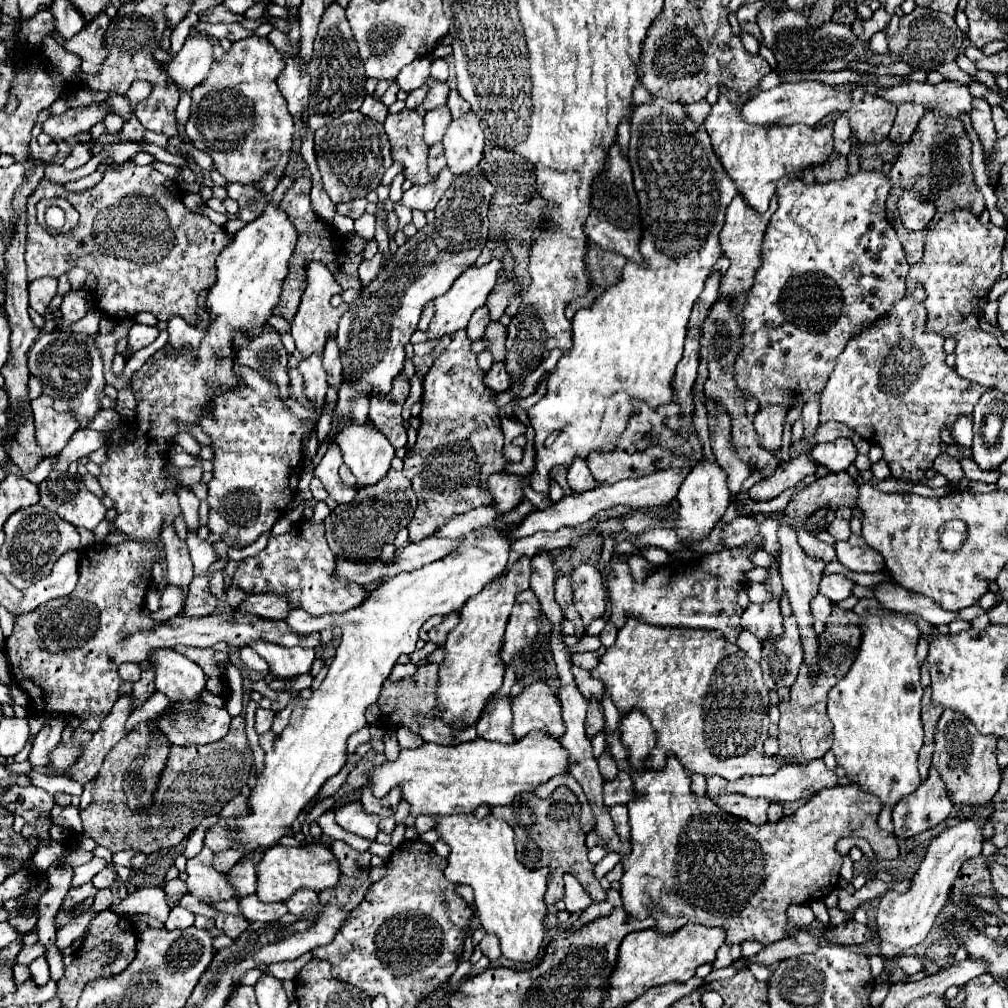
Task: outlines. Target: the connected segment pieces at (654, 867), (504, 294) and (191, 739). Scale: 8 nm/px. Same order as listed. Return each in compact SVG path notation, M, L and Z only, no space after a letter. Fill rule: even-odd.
M641 712L625 714L619 722L619 730L621 742L629 752L629 764L633 768L631 778L639 794L633 802L627 804L633 850L623 860L625 874L619 880L623 910L629 916L639 919L653 914L655 930L665 936L693 922L701 926L723 928L727 934L725 944L757 940L763 946L767 946L800 931L797 928L787 930L785 918L789 904L809 904L813 900L825 898L839 886L841 856L837 854L835 844L843 836L867 838L877 858L893 860L899 856L895 836L877 826L881 802L877 802L875 796L861 792L855 784L825 788L807 804L803 804L795 814L781 818L777 824L767 822L763 826L755 826L747 820L725 814L713 800L693 794L689 788L689 772L681 768L681 762L675 756L669 756L665 768L647 770L645 756L655 746L655 732Z
M501 274L501 278L497 280L495 288L491 290L491 294L489 294L489 298L487 298L489 318L499 320L499 318L503 316L503 312L505 312L505 308L507 308L509 300L511 300L515 294L517 294L517 290L515 290L513 282L511 282L505 274Z
M203 700L173 704L173 712L167 712L167 716L159 720L159 728L169 742L177 746L217 742L227 734L229 724L231 716L225 708L205 704Z

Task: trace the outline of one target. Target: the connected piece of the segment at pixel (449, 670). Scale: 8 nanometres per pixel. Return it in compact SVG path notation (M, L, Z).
M529 558L517 560L507 576L499 576L491 584L487 584L473 600L461 608L461 622L449 632L447 642L443 646L445 660L439 666L439 684L437 684L437 704L433 708L433 716L441 718L447 726L465 730L475 726L487 700L503 686L505 664L501 662L501 646L505 626L515 602L517 592L529 588L531 564Z

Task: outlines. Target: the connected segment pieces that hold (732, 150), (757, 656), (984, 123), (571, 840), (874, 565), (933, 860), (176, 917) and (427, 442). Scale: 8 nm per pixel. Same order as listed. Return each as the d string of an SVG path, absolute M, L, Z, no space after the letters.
M721 88L721 98L717 104L713 104L711 114L703 122L703 128L711 138L713 152L717 158L721 158L721 166L735 182L737 192L757 214L767 210L769 200L775 194L775 182L779 178L787 174L803 178L803 170L811 170L813 166L823 164L833 150L833 124L821 128L809 128L803 124L757 128L757 124L745 124L737 106L729 102L727 88Z
M741 632L741 636L739 636L739 640L737 640L737 646L753 660L753 662L757 662L759 664L759 660L761 660L761 644L755 640L755 636L751 634L751 632Z
M975 98L973 100L973 110L971 110L971 120L973 120L973 128L979 134L979 140L985 148L985 156L991 152L997 136L993 130L993 120L991 120L991 106L987 104L985 98Z
M559 786L545 800L541 800L535 794L525 792L525 794L515 796L511 806L493 808L493 816L503 818L515 830L519 862L525 866L549 866L551 868L551 874L547 880L547 886L549 886L547 900L545 900L547 906L563 900L563 874L565 872L573 874L595 902L603 902L607 898L607 892L601 888L599 880L593 876L593 864L587 860L585 834L579 826L579 814L581 814L581 804L567 786Z
M851 536L847 542L835 544L839 562L853 572L881 572L885 568L883 556L873 552L859 536Z
M963 820L953 828L943 830L927 848L925 860L921 862L919 872L913 878L913 886L907 894L895 894L887 892L877 910L877 926L881 934L881 956L887 962L895 962L899 954L905 950L917 946L923 942L939 914L939 910L947 904L949 892L953 888L953 882L957 878L957 872L961 864L969 858L975 858L981 854L983 838L981 838L981 820Z
M175 906L169 914L169 920L165 922L165 928L167 930L177 930L177 928L189 928L193 926L195 922L195 914L191 914L189 910L181 908L181 906Z
M459 330L451 336L451 344L445 352L433 362L429 374L423 380L423 400L421 400L421 428L417 432L417 442L405 456L405 476L411 478L413 490L417 494L419 506L413 520L409 522L409 540L419 542L427 536L433 536L449 516L463 514L475 506L489 506L489 494L481 492L481 484L495 474L503 472L507 460L503 456L503 432L499 422L499 408L493 402L493 390L483 386L485 372L477 368L477 356L471 350L471 340L465 330Z

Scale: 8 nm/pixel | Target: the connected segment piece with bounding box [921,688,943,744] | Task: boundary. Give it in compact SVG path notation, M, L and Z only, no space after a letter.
M925 688L925 694L923 694L923 710L921 710L923 730L925 730L925 744L931 744L933 742L935 726L937 726L941 714L943 714L943 708L933 706L933 702L931 702L931 688Z

